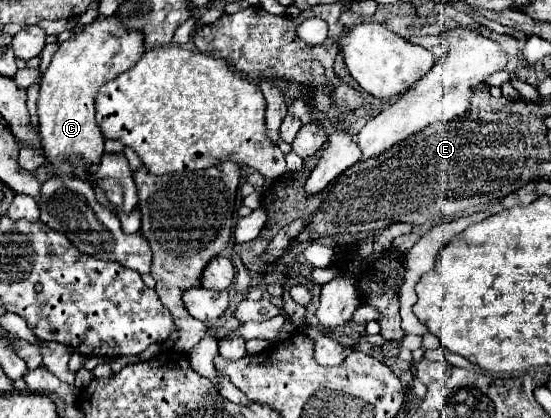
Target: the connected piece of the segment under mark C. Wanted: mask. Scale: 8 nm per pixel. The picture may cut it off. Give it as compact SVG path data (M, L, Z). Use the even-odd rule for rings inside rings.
M99 16L87 24L79 34L61 42L55 52L47 72L41 80L41 96L37 102L41 146L47 164L57 176L73 176L71 160L81 154L85 164L91 166L103 156L103 134L95 120L95 96L99 88L117 78L117 74L127 72L143 56L143 38L135 30L123 30L113 16Z

